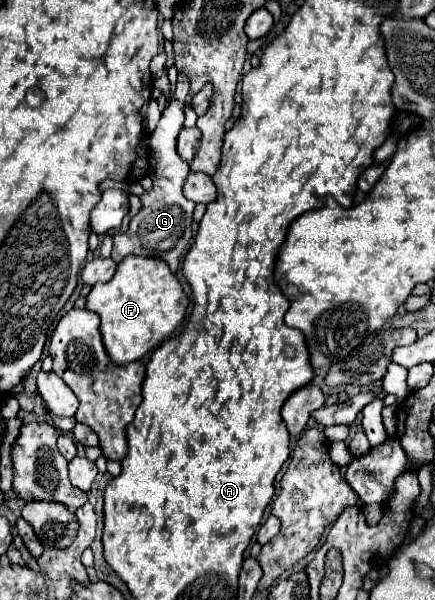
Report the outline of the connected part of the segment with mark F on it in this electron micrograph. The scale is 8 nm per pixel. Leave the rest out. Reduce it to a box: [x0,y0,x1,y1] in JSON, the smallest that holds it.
[86,256,190,364]

